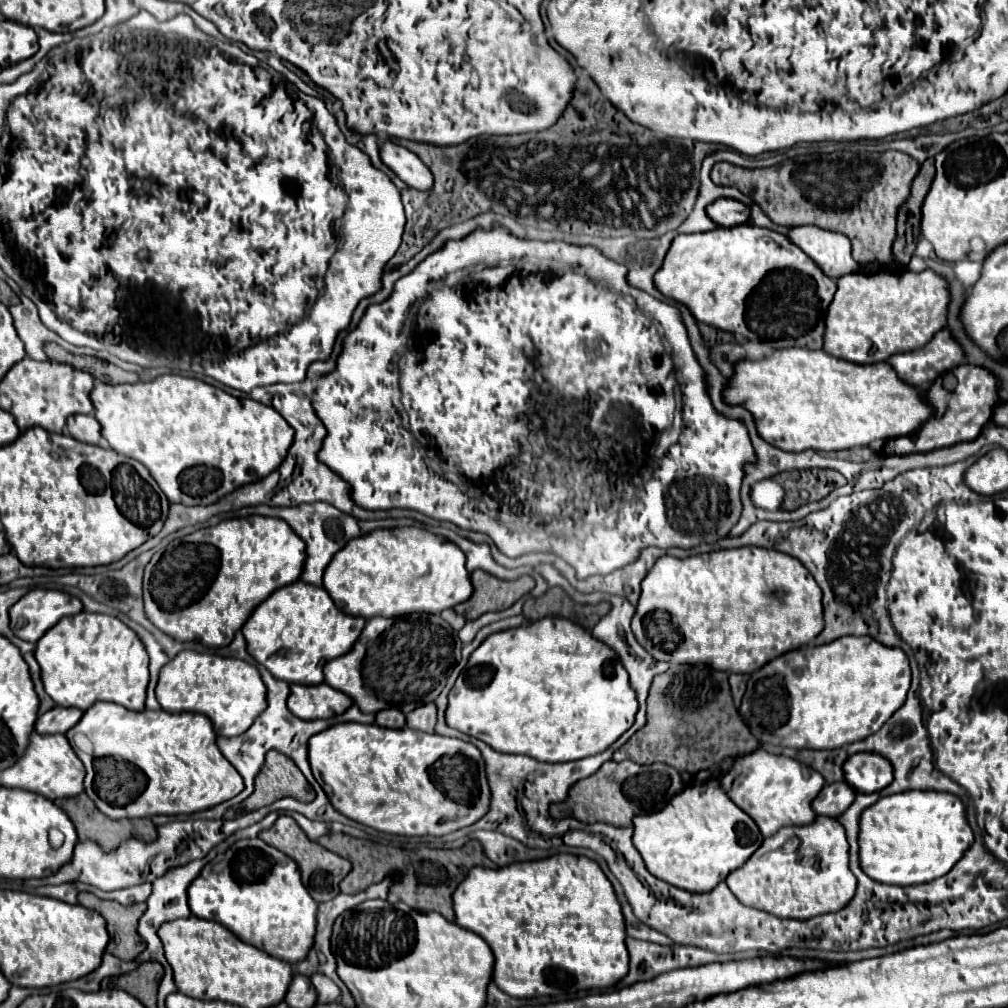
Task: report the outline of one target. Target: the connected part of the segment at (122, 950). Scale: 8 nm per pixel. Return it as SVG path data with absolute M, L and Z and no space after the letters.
M80 893L78 895L80 905L98 911L106 923L110 933L110 943L106 947L108 953L120 957L122 961L134 961L146 947L146 941L138 935L138 919L146 911L146 903L136 903L130 907L124 907L114 901L102 901L92 893Z

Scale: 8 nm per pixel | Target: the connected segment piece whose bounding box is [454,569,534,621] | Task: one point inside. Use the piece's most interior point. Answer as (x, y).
(490, 594)

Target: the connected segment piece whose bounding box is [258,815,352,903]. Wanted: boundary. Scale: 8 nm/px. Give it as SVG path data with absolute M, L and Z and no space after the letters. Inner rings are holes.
M280 815L280 817L276 819L276 823L274 823L270 829L260 831L258 837L260 837L262 841L270 843L272 847L280 849L282 853L290 855L290 857L298 863L300 873L302 873L302 881L306 883L306 889L310 891L310 895L312 895L314 901L318 901L318 903L330 901L330 899L334 899L334 897L340 893L340 887L338 887L338 885L340 885L340 881L342 881L342 879L350 873L350 869L352 869L350 861L344 859L344 857L340 857L340 855L336 855L336 853L332 853L332 851L328 851L328 849L322 847L320 843L310 841L310 839L306 837L306 833L298 827L298 823L296 823L292 817Z

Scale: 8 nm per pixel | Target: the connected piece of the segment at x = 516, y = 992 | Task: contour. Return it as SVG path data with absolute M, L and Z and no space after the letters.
M560 853L560 855L552 855L546 859L538 859L538 861L518 861L506 867L498 867L498 869L488 869L488 867L474 867L470 869L470 875L460 883L458 891L454 893L454 911L456 911L456 923L468 931L478 933L494 951L494 983L508 993L510 997L518 997L518 999L530 999L530 997L572 997L578 991L588 991L588 989L608 989L612 985L616 985L626 973L628 973L628 949L626 949L626 921L622 915L622 907L616 899L614 887L608 881L608 877L604 875L604 871L600 869L600 865L588 857L576 857L576 855L568 855L568 853Z

